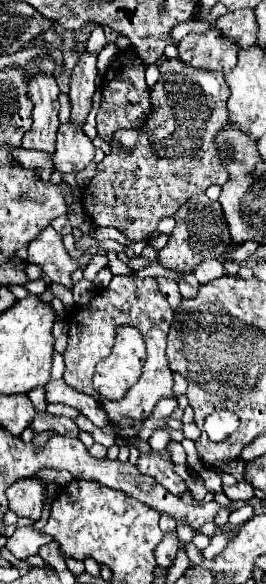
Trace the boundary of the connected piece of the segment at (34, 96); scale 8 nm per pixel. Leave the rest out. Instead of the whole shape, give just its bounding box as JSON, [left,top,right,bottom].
[22,72,58,152]

